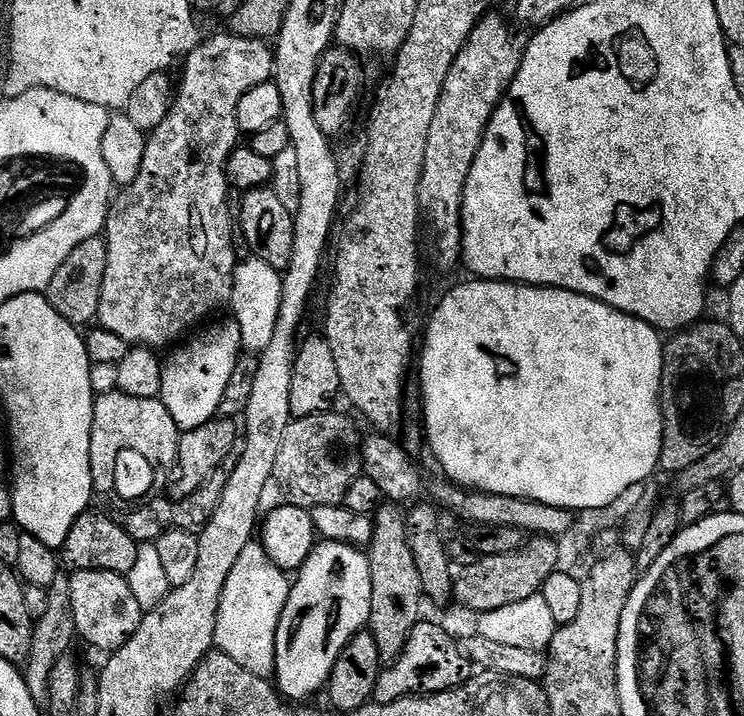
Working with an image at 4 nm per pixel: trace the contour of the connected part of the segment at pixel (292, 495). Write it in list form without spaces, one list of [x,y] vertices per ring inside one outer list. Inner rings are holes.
[[[336,411],[293,419],[282,438],[274,479],[282,486],[285,497],[298,508],[311,510],[318,506],[343,504],[350,482],[363,473],[362,432],[356,429],[350,417]]]

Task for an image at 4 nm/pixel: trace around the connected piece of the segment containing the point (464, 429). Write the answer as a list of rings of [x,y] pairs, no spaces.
[[[469,279],[469,284],[460,284],[452,288],[440,300],[440,305],[432,312],[428,320],[428,333],[424,336],[424,349],[418,352],[418,368],[420,364],[420,392],[424,395],[424,420],[422,419],[422,432],[426,437],[426,448],[432,451],[434,459],[440,463],[442,471],[448,475],[451,483],[465,489],[478,492],[489,492],[499,496],[513,496],[523,500],[542,502],[546,506],[581,510],[586,508],[608,507],[616,498],[625,493],[635,483],[642,483],[649,479],[648,475],[657,471],[660,463],[660,451],[664,441],[664,413],[660,410],[660,383],[664,373],[664,344],[661,333],[649,326],[646,322],[636,320],[622,310],[614,310],[614,306],[606,306],[606,302],[598,302],[589,296],[577,292],[567,292],[565,288],[537,288],[534,284],[513,284],[506,280]]]

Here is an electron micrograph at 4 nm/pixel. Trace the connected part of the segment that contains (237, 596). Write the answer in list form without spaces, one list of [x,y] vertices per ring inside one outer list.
[[[253,542],[242,550],[242,555],[226,578],[226,590],[218,606],[215,647],[224,652],[238,666],[265,678],[276,675],[276,635],[282,610],[288,601],[289,577],[266,554],[263,543]]]

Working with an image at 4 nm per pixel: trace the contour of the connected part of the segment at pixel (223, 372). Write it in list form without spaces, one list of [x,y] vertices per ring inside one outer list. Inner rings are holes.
[[[225,320],[225,324],[209,323],[200,330],[205,332],[197,331],[187,341],[189,344],[185,348],[177,347],[177,352],[169,360],[163,361],[162,390],[158,398],[166,406],[166,410],[170,410],[170,418],[174,418],[174,422],[184,432],[217,419],[222,394],[226,394],[230,374],[234,374],[234,366],[242,355],[242,330],[238,330],[235,320]]]

